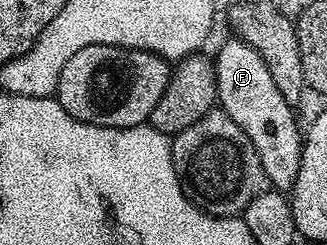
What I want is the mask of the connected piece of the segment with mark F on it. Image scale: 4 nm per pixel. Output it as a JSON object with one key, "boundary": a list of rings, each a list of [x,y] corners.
{"boundary":[[[229,38],[229,42],[222,43],[220,51],[214,54],[219,109],[250,136],[254,152],[258,152],[258,160],[262,160],[269,187],[281,192],[291,191],[298,180],[304,147],[302,126],[296,123],[293,103],[278,92],[278,84],[274,84],[274,76],[270,76],[270,68],[266,68],[263,56],[241,38]]]}

